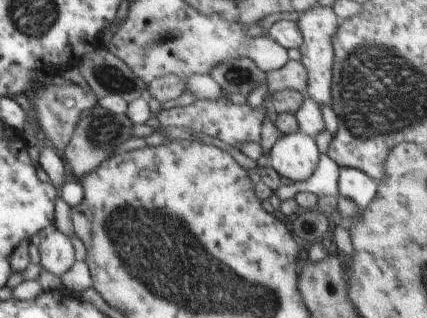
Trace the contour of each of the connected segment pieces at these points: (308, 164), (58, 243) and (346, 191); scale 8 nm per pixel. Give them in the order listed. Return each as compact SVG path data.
M299 131L280 138L269 156L281 179L292 184L309 180L319 166L320 157L315 140Z
M54 228L42 234L38 247L42 268L62 278L75 264L75 251L71 239Z
M342 166L339 172L339 193L352 198L359 209L366 208L377 192L377 179L366 171L355 167Z

